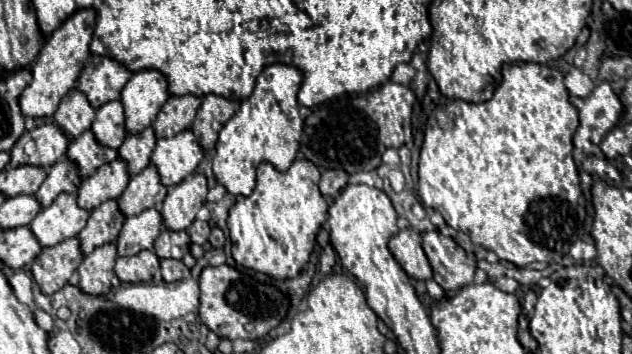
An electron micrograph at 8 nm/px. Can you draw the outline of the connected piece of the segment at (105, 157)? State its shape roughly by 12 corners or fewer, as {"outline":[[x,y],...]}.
{"outline":[[88,129],[68,145],[66,157],[80,177],[118,159]]}

